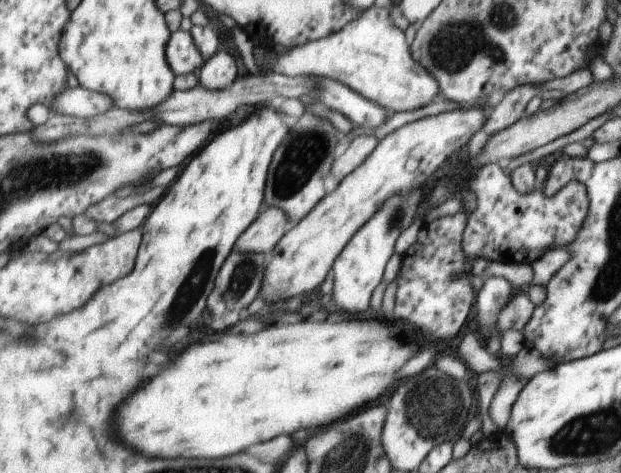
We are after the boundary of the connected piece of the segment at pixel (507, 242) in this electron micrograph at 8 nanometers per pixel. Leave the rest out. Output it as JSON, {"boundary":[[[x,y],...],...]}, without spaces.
{"boundary":[[[487,163],[471,169],[466,179],[469,195],[476,201],[463,235],[463,251],[471,263],[479,257],[499,263],[531,264],[551,249],[567,247],[575,241],[590,209],[586,184],[572,180],[557,194],[546,197],[543,188],[536,187],[523,195],[514,186],[510,175],[497,163]]]}

